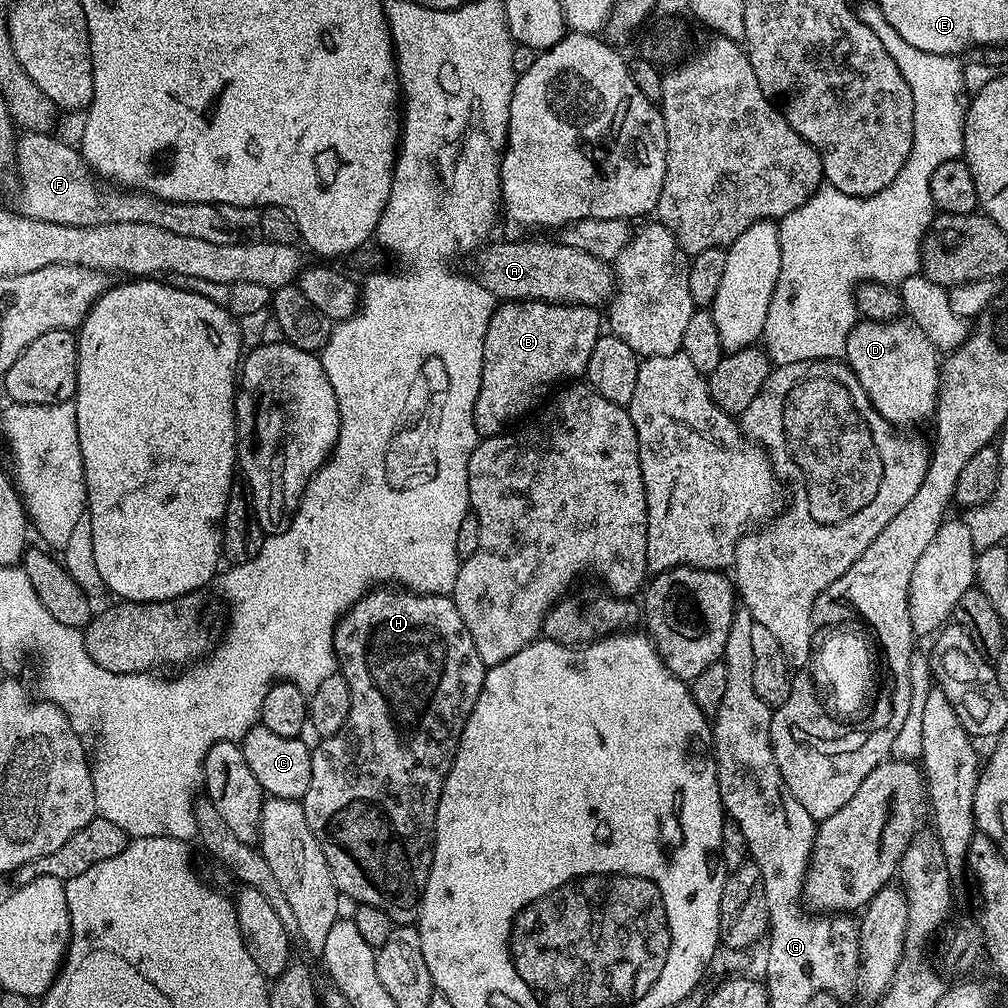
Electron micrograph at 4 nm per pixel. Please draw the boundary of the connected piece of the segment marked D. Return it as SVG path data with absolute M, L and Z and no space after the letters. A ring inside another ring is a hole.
M911 318L861 319L846 338L843 359L858 382L862 382L862 390L866 390L872 405L889 424L908 430L904 428L933 419L936 398L940 394L942 364L937 348Z

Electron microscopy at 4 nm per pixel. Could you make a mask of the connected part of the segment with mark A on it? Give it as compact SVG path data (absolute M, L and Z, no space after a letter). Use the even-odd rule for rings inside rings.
M508 240L505 244L488 242L475 253L474 275L486 290L490 290L497 301L542 300L548 303L584 304L597 307L605 303L615 291L615 273L609 263L594 258L584 250L577 250L563 242L542 242L540 240Z

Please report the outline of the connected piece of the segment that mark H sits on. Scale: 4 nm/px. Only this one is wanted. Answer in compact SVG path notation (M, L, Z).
M377 586L366 593L353 608L349 608L336 624L334 650L339 675L344 676L346 686L350 686L350 714L346 714L346 722L342 722L342 730L338 730L338 734L323 737L319 746L312 749L310 786L302 801L306 822L322 854L326 854L326 862L330 866L330 874L334 874L336 887L347 899L349 896L356 900L357 905L376 907L384 911L397 925L412 924L417 919L417 909L420 907L420 899L432 865L432 847L436 841L436 811L440 795L456 757L456 747L460 745L462 730L474 710L474 702L478 702L486 666L482 658L478 658L478 650L474 650L474 638L470 638L470 630L466 630L466 622L462 622L462 614L458 614L458 606L451 595L424 596L420 592L409 592L399 586Z

